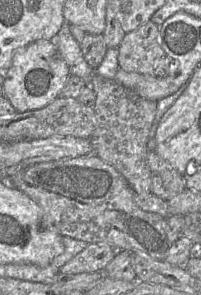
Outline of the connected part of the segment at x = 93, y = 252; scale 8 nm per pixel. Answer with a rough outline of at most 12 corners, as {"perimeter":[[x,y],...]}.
{"perimeter":[[90,243],[60,273],[103,272],[116,249]]}

